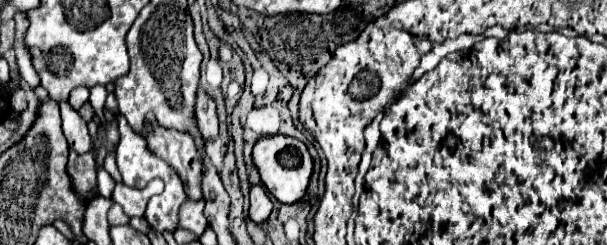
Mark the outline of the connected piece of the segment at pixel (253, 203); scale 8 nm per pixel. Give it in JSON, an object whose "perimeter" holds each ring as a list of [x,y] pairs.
{"perimeter":[[[252,186],[250,188],[250,218],[256,224],[264,224],[272,212],[272,202],[262,186]]]}

